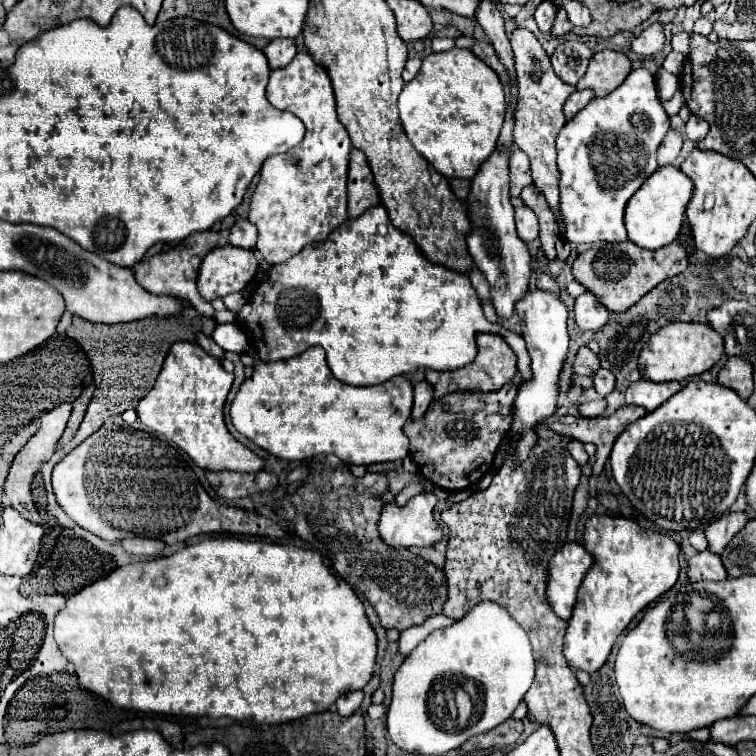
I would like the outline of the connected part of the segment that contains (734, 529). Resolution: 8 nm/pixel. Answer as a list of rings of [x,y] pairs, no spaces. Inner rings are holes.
[[[730,511],[728,515],[722,515],[720,519],[712,521],[706,529],[706,537],[708,537],[708,543],[710,543],[710,551],[712,553],[722,553],[722,549],[726,547],[726,543],[750,521],[748,513],[746,511]]]

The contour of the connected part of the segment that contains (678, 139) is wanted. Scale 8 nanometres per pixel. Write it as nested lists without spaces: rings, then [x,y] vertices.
[[[670,129],[664,141],[658,147],[658,165],[670,165],[682,149],[682,133],[678,129]]]

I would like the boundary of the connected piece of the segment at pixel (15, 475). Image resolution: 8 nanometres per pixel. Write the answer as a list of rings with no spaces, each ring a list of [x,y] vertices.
[[[62,403],[62,405],[54,407],[52,411],[48,411],[46,415],[42,415],[42,419],[40,419],[40,429],[36,431],[34,437],[30,437],[30,441],[28,441],[28,443],[24,445],[24,449],[18,453],[18,457],[14,459],[12,471],[8,473],[8,479],[6,479],[6,483],[4,483],[4,495],[10,499],[12,507],[14,507],[22,517],[26,517],[28,521],[38,523],[38,525],[44,525],[44,517],[42,517],[44,513],[40,513],[40,509],[38,509],[38,503],[42,503],[42,501],[36,501],[34,495],[32,495],[32,479],[34,479],[34,475],[40,471],[42,463],[46,463],[46,459],[50,459],[52,453],[56,451],[56,443],[58,443],[58,439],[60,439],[64,427],[66,427],[68,417],[70,417],[70,409],[72,409],[70,403]]]

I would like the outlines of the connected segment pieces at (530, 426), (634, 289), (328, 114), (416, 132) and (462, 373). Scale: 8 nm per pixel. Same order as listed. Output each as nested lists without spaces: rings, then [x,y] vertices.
[[[536,287],[536,289],[528,289],[526,295],[516,301],[516,313],[522,319],[522,337],[526,341],[532,359],[532,373],[534,373],[534,379],[530,383],[520,385],[518,397],[514,401],[514,421],[512,421],[512,431],[522,433],[522,439],[516,449],[518,459],[526,459],[536,441],[534,425],[550,417],[556,407],[556,395],[558,395],[556,381],[568,353],[568,333],[566,333],[568,309],[556,293],[542,291]]]
[[[624,241],[606,243],[602,249],[590,249],[586,253],[580,253],[572,265],[572,273],[574,279],[582,283],[590,293],[594,293],[608,311],[626,311],[658,283],[686,271],[686,267],[688,253],[678,243],[670,243],[658,251],[648,251],[632,241]]]
[[[296,53],[286,69],[272,71],[266,97],[276,109],[294,113],[306,127],[300,145],[264,161],[260,181],[250,201],[248,221],[258,227],[256,249],[264,261],[276,265],[288,261],[308,245],[326,241],[326,237],[348,219],[346,179],[352,143],[338,121],[328,73],[316,65],[308,53]]]
[[[454,47],[450,51],[424,57],[418,75],[404,85],[398,99],[398,109],[406,137],[438,173],[442,173],[444,177],[472,179],[496,147],[504,123],[506,101],[498,73],[494,73],[494,69],[490,69],[484,61],[478,61],[478,57],[474,57],[470,49]]]
[[[478,333],[476,343],[478,343],[478,355],[470,365],[456,371],[434,371],[434,369],[426,371],[426,381],[430,381],[430,385],[434,387],[436,399],[456,391],[498,391],[506,381],[512,381],[512,377],[516,375],[516,355],[512,347],[496,333]]]

